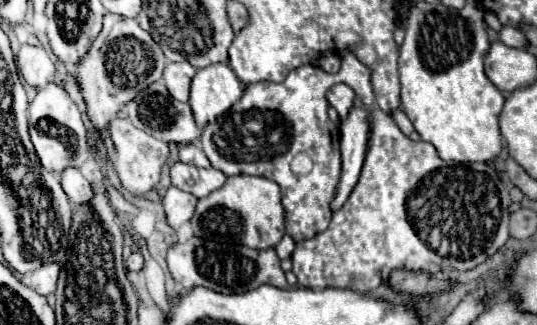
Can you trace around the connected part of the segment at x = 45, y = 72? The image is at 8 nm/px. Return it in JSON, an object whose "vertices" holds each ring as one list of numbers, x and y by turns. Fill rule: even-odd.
{"vertices":[[23,44,17,54,17,66,23,78,35,88,43,88,45,84,49,84,55,74,55,64,51,62,43,46]]}

